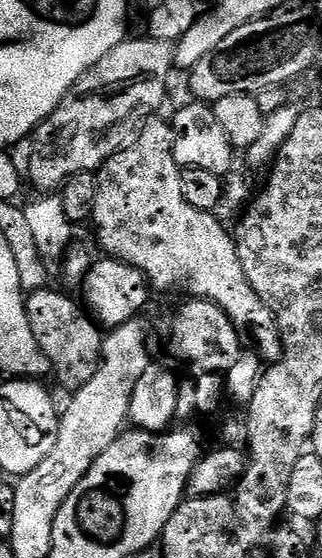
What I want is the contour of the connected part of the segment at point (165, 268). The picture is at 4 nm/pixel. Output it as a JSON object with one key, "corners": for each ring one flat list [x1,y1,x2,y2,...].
{"corners":[[159,116,143,123,135,137,123,149,118,150,95,174,97,180,97,204,93,204,91,222,95,226,95,238,106,257,114,258,137,268,146,276,148,283,159,290,188,290,195,300,215,302,233,320,240,335,251,341,253,349,259,353,263,364,274,364,283,357,283,334,277,320,265,304,253,292,253,284,241,268,241,256,235,247,235,239,230,229,226,230,209,210,193,208,181,192,181,168,173,156,175,132,170,121,162,122]]}

